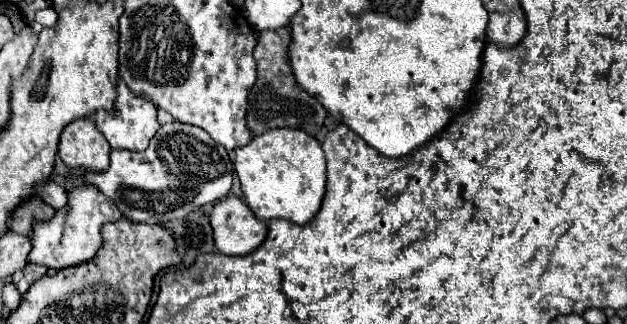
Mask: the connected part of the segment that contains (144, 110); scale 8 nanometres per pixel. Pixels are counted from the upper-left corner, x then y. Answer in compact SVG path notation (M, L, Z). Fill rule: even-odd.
M119 80L117 86L117 102L113 112L99 112L95 116L95 124L99 132L107 138L111 148L125 148L125 150L145 150L149 146L149 140L157 134L161 124L157 122L157 106L149 100L143 100L141 96L133 94L123 80Z

